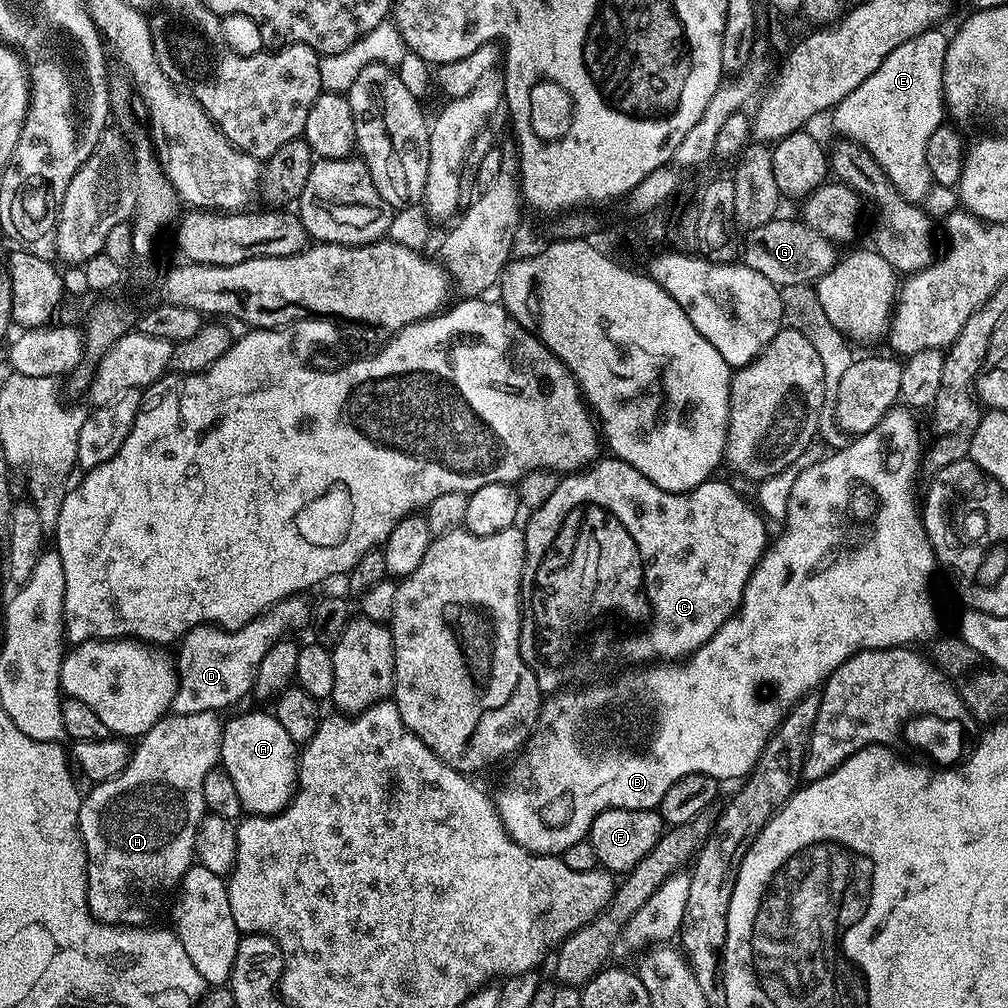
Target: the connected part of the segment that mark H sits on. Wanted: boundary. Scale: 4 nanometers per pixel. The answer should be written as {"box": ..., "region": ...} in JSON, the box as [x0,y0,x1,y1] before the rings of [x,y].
{"box":[80,712,224,926],"region":[[[181,712],[163,716],[157,724],[139,737],[140,744],[131,749],[128,765],[112,780],[99,781],[80,802],[80,837],[88,855],[88,908],[93,916],[104,924],[126,924],[129,926],[144,926],[160,907],[163,906],[163,896],[171,897],[177,891],[180,880],[194,864],[194,849],[196,847],[196,831],[200,821],[206,815],[204,799],[202,798],[202,781],[212,768],[220,764],[220,739],[224,733],[221,717],[214,712],[199,712],[198,714],[182,714]]]}

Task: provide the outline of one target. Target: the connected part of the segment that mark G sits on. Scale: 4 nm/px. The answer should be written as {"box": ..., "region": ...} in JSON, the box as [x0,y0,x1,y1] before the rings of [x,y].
{"box":[742,217,838,290],"region":[[[775,217],[760,227],[749,229],[746,246],[742,248],[742,258],[748,268],[765,275],[777,288],[796,290],[826,275],[837,262],[838,248],[818,230],[805,224],[803,219],[781,218]]]}

